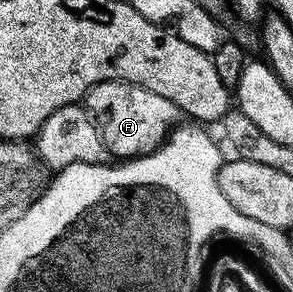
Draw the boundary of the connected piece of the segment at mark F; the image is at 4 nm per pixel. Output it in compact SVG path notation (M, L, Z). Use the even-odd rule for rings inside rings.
M99 82L96 86L89 88L82 99L82 105L95 122L105 151L111 157L113 154L113 159L116 160L139 158L143 154L151 153L168 137L170 131L177 125L176 117L181 117L182 114L179 107L171 103L170 100L130 82Z

